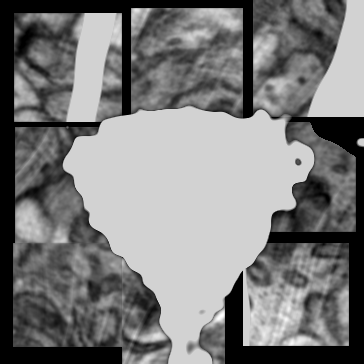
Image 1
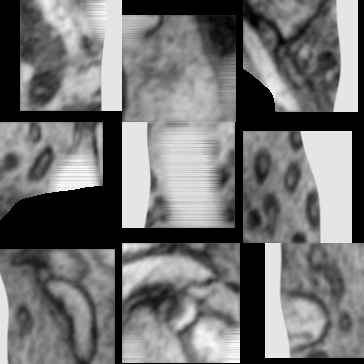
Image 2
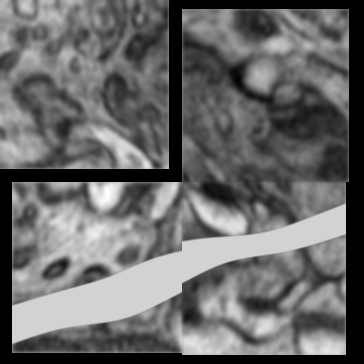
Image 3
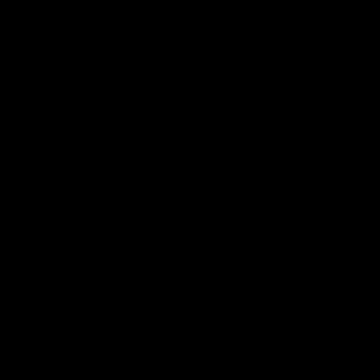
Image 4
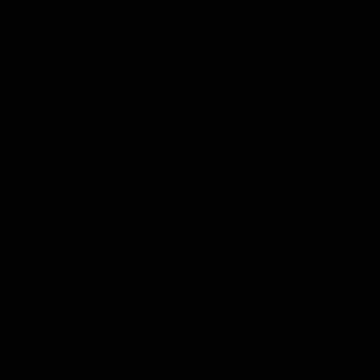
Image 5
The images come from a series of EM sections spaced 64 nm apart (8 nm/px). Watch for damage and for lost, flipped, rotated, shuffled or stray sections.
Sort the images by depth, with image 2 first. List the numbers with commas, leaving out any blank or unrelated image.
2, 3, 1

